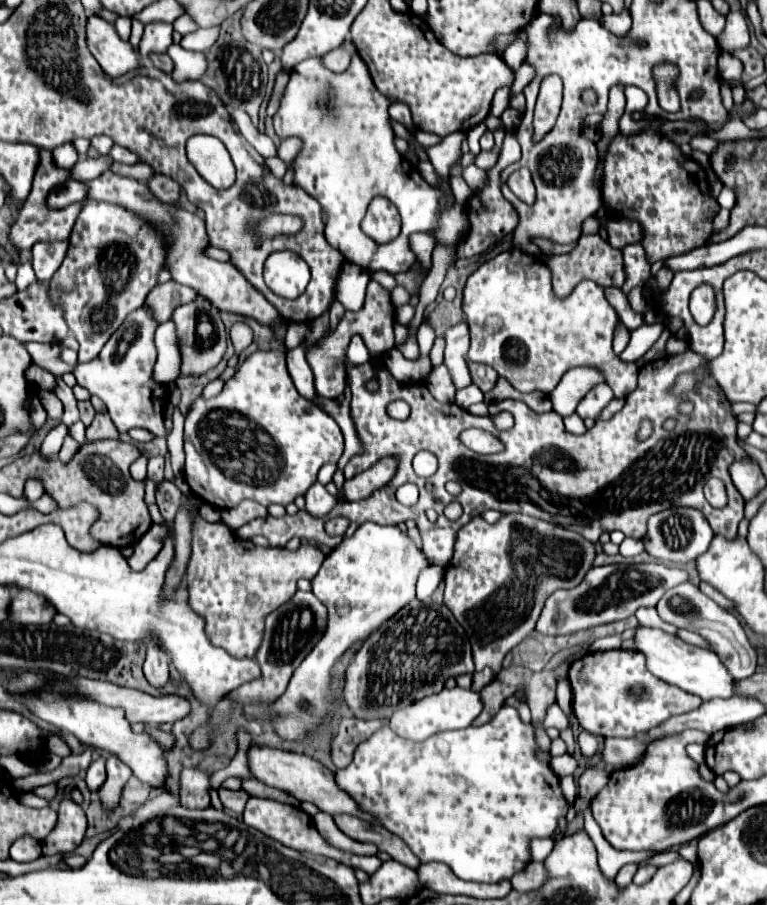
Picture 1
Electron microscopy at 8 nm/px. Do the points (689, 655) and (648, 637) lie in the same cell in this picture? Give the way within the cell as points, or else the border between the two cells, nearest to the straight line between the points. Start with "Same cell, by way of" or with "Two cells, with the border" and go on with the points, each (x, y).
Same cell, by way of (667, 652)

